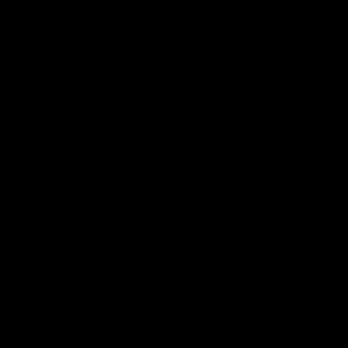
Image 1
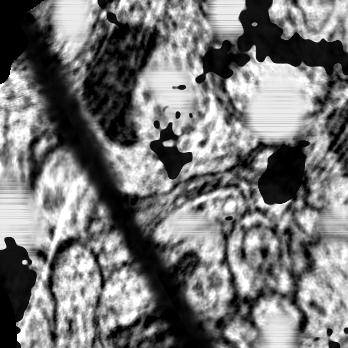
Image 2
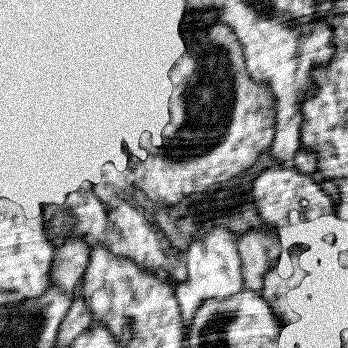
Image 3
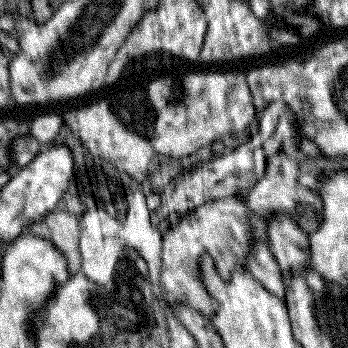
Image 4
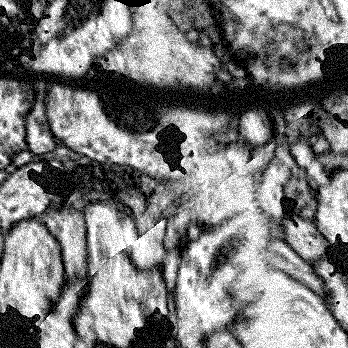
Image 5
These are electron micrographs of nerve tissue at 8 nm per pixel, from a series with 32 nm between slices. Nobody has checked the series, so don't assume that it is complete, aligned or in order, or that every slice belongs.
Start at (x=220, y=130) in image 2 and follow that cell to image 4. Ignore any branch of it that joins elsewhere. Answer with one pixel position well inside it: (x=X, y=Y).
(x=155, y=96)

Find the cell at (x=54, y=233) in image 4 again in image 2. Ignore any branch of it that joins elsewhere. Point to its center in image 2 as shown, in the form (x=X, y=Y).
(x=109, y=245)

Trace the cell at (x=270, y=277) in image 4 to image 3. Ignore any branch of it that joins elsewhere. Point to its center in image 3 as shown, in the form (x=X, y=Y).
(x=79, y=316)

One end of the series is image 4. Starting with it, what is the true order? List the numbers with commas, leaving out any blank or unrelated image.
4, 3, 5, 2

